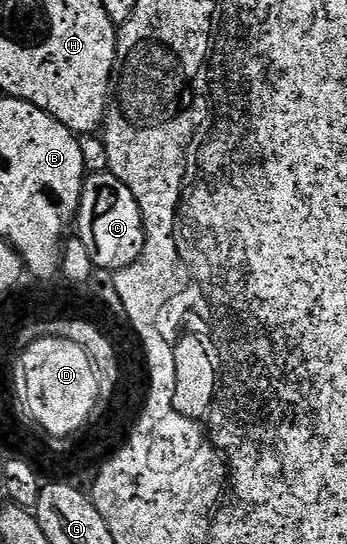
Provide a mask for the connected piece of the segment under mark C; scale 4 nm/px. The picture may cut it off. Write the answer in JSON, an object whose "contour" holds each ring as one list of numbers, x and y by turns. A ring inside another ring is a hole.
{"contour":[[109,172,90,174,82,191,82,200,85,209,90,209,88,243,95,267,99,271,117,272,140,262,146,251,146,222,130,189]]}

